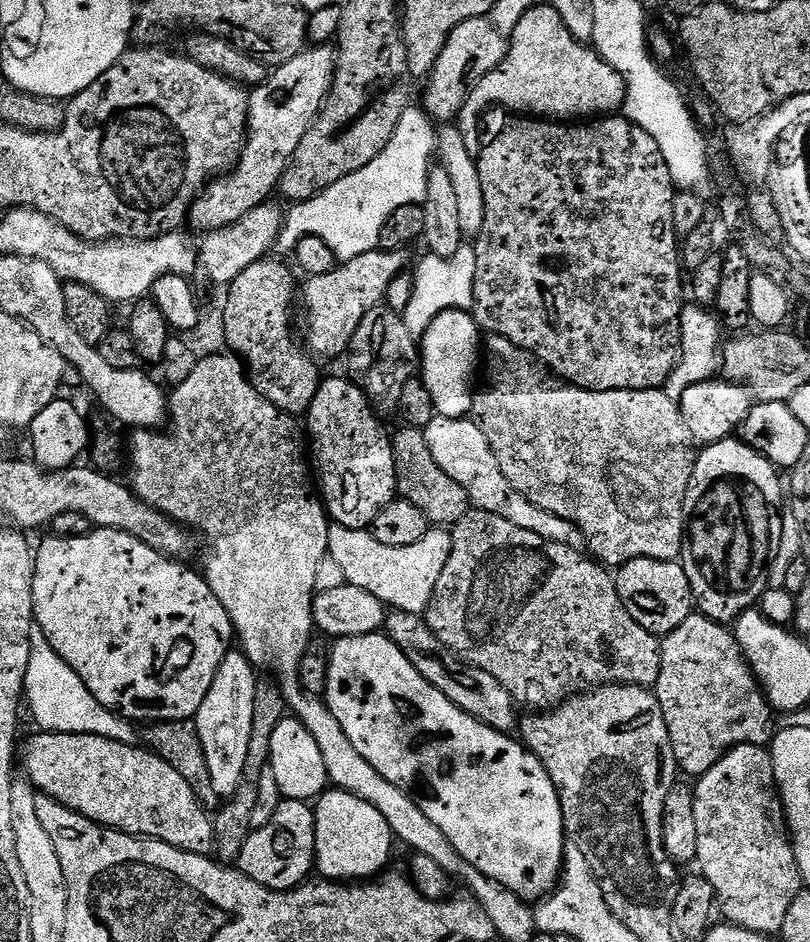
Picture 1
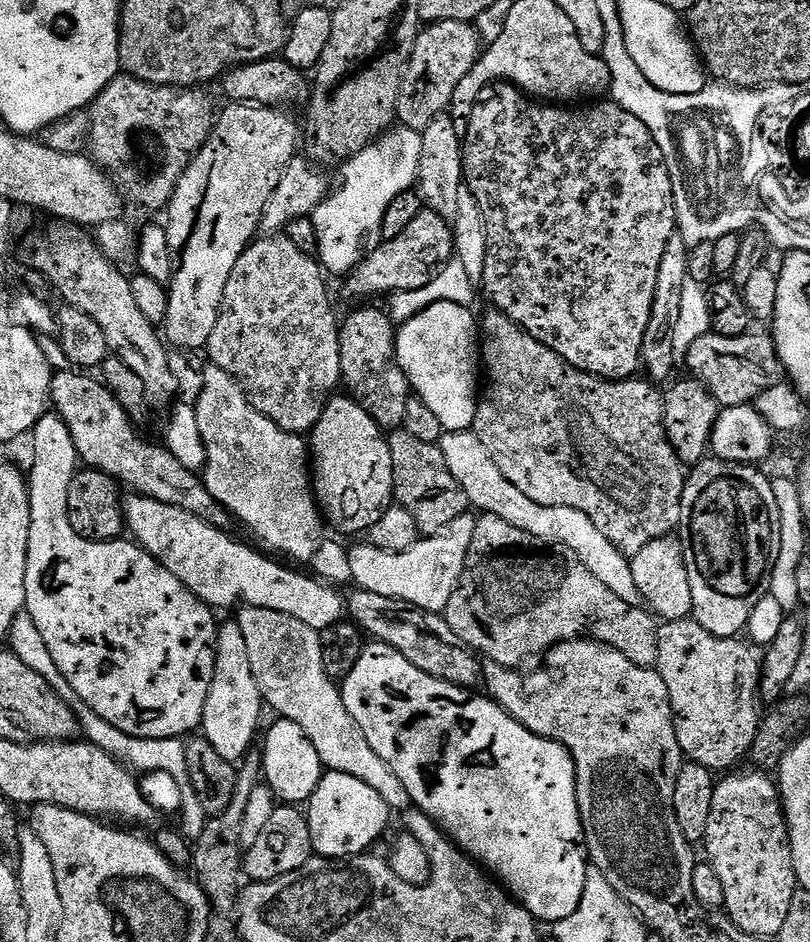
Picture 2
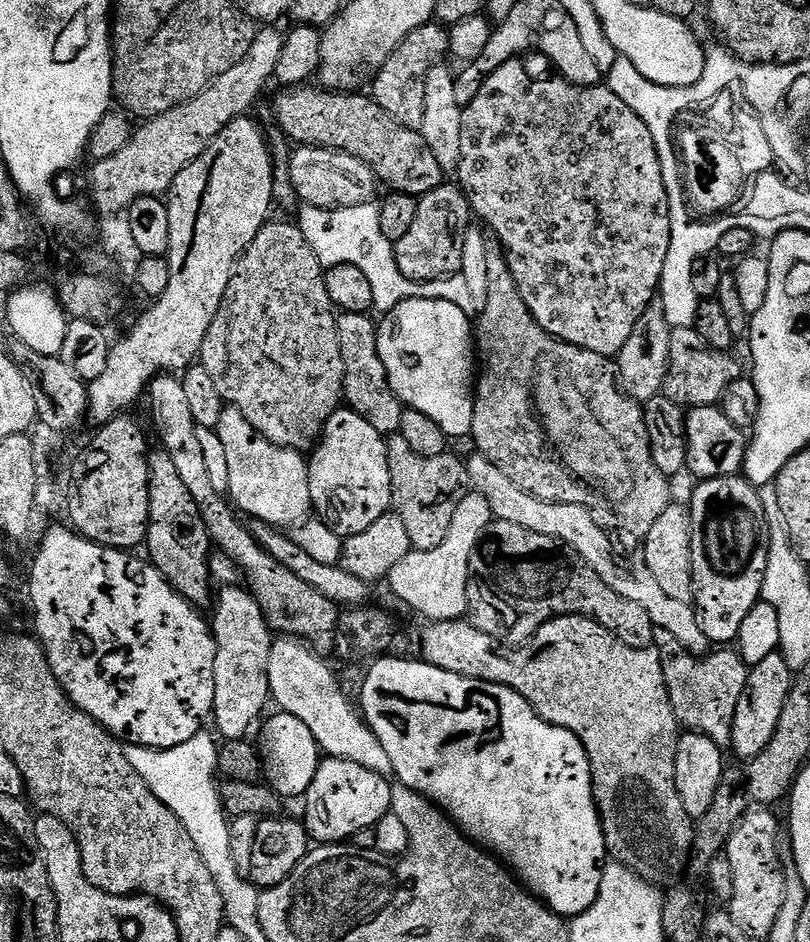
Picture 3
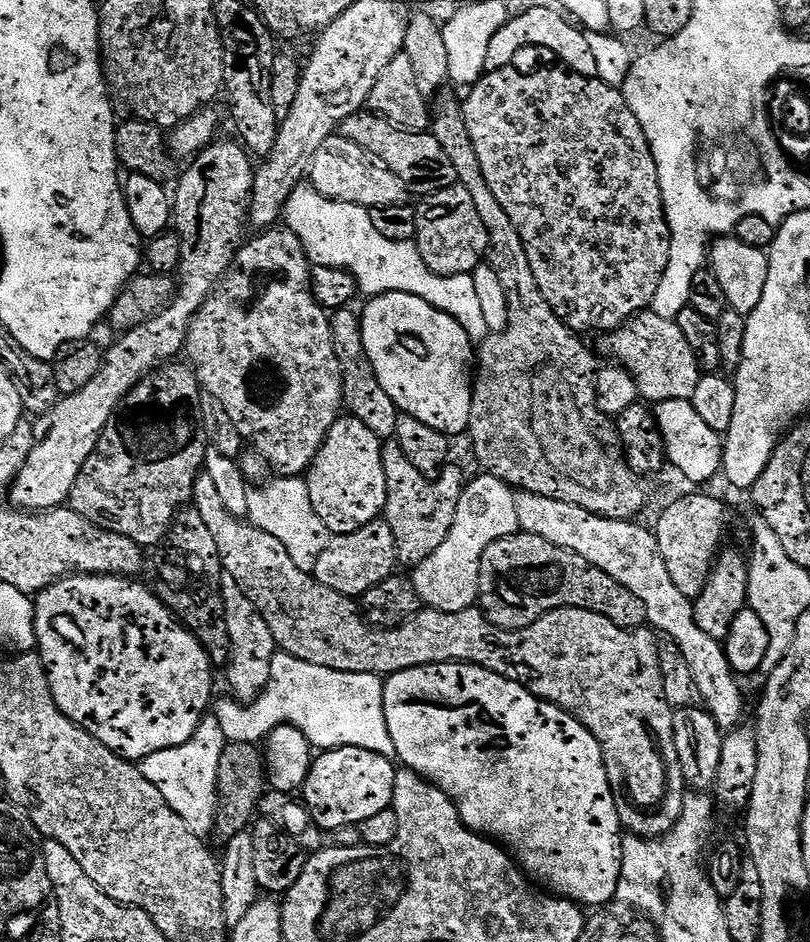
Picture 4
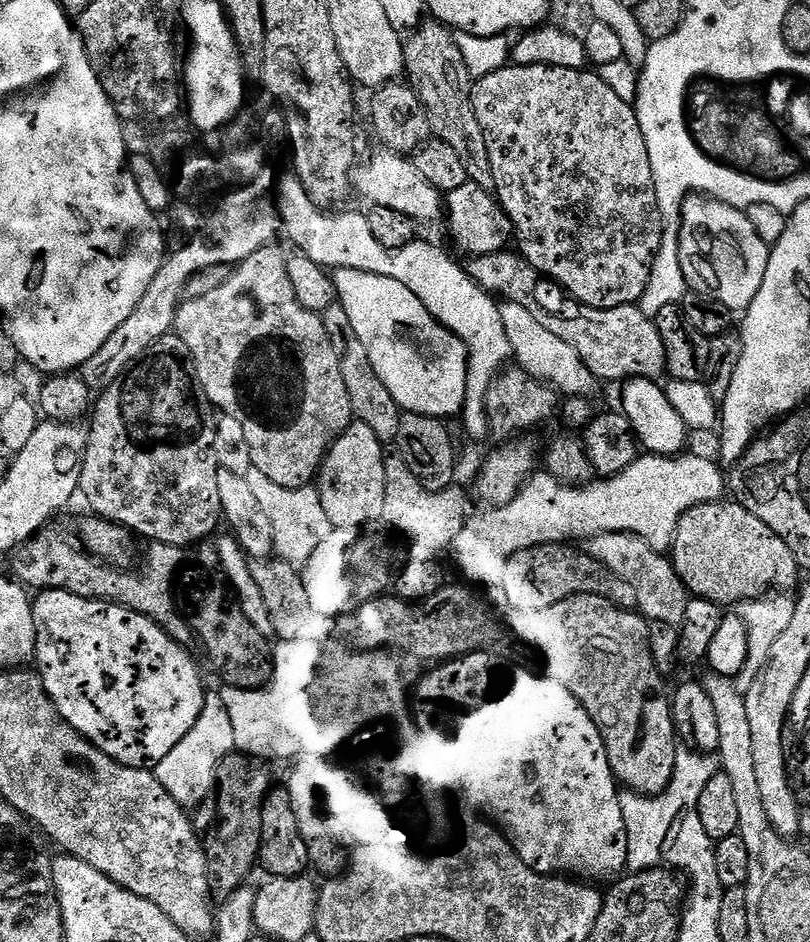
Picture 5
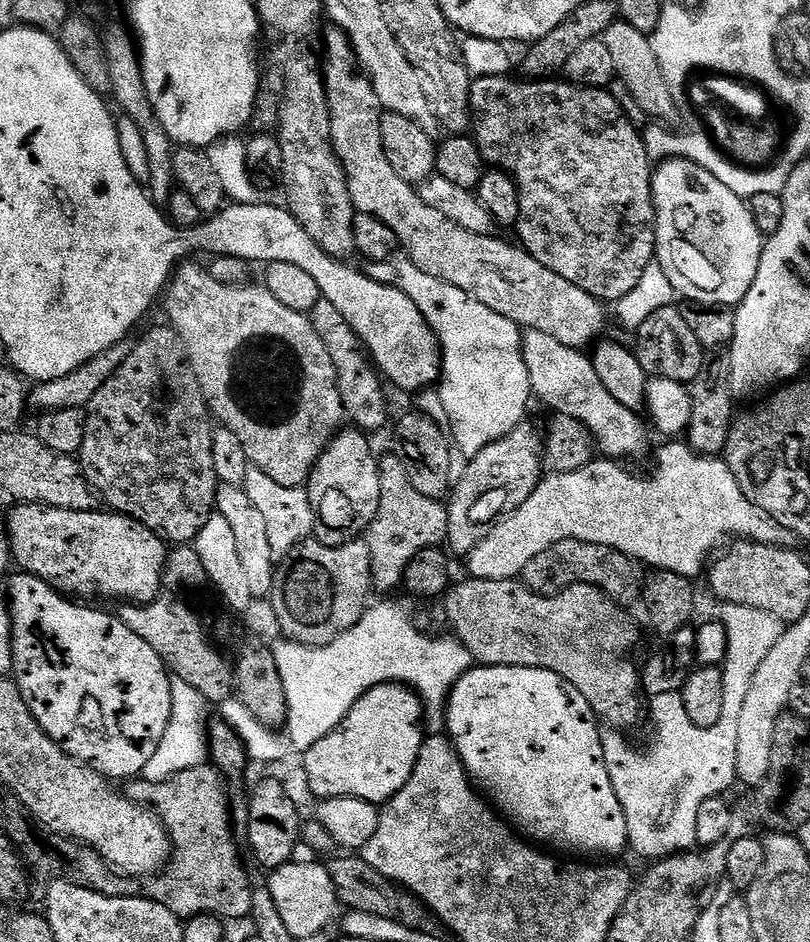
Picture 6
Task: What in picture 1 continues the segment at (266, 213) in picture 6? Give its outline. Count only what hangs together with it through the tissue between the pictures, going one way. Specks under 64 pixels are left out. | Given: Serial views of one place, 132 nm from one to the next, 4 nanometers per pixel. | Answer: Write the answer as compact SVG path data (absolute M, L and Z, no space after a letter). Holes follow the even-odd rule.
M451 308L438 318L419 341L420 366L426 390L430 390L430 398L434 398L436 415L446 418L465 419L472 411L472 397L476 376L478 380L478 364L476 359L482 356L482 329L476 325L471 311L462 308Z

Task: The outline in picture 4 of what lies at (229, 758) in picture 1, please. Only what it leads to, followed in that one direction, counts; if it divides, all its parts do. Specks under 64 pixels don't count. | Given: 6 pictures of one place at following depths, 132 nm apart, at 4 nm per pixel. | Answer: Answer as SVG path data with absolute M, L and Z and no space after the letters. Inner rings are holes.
M222 574L222 598L226 610L226 626L230 630L230 650L228 651L228 684L232 687L231 695L240 702L251 702L263 692L270 682L270 666L277 654L274 634L270 634L270 626L266 626L266 618L242 594L242 586L230 578L230 574Z

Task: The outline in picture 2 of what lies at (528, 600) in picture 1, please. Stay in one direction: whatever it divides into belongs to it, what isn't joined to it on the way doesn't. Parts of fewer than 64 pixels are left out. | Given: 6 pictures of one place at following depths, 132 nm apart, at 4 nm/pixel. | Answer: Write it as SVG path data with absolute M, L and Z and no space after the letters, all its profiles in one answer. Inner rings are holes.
M487 514L476 516L474 538L470 538L464 573L442 615L450 630L454 630L454 634L458 634L473 652L485 661L493 660L507 668L519 669L527 656L539 657L556 644L577 638L597 640L626 654L630 662L643 668L653 667L658 658L657 617L643 607L622 602L614 590L609 590L594 578L594 574L590 574L590 570L586 570L574 550L561 544L544 544L526 534L526 530L518 530L518 526L510 526L510 522L502 522L502 518Z

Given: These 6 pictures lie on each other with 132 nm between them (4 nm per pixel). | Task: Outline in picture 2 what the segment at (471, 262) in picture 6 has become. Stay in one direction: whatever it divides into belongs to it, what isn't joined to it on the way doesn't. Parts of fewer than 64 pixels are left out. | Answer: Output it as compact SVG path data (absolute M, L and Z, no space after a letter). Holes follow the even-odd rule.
M709 334L698 338L690 346L686 363L691 379L697 380L707 388L708 393L724 408L752 404L770 386L778 386L785 379L784 363L775 339L768 336L717 336Z

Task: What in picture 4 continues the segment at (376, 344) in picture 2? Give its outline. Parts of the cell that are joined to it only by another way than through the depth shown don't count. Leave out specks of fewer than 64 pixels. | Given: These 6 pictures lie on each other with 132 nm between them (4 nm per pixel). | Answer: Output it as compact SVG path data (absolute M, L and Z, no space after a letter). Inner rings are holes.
M351 307L333 311L330 316L330 334L334 338L334 354L338 354L338 366L342 370L342 386L344 387L344 408L347 415L358 418L362 426L374 430L381 441L395 437L396 427L402 415L399 408L382 390L382 382L378 382L378 374L374 374L374 366L366 354L366 346L362 342L362 326L359 315Z

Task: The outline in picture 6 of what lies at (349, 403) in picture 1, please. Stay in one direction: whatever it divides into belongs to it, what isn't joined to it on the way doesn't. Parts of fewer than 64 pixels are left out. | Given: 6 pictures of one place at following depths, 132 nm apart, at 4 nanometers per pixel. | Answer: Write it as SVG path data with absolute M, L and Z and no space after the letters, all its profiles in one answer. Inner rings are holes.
M359 430L351 431L341 431L332 439L306 485L318 517L319 539L333 546L347 544L367 533L378 514L382 494L380 462L377 453L372 453L372 444L368 441L371 439Z

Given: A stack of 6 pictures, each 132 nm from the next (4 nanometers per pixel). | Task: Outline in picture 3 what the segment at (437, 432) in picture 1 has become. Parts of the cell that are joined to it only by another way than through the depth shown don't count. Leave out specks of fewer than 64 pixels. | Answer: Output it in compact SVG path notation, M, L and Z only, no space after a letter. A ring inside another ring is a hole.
M479 454L467 457L466 463L471 487L482 494L486 502L490 502L490 510L495 519L514 522L514 526L526 526L526 530L534 530L534 534L546 534L561 540L563 544L569 544L571 548L578 550L578 554L582 554L582 558L586 558L586 562L590 562L590 566L594 566L598 578L602 578L606 586L622 594L622 598L638 602L638 606L642 606L642 610L650 614L653 624L657 628L670 630L670 634L674 634L674 638L682 642L687 652L704 654L709 651L710 641L706 634L702 634L695 607L689 602L678 602L675 598L669 598L662 591L662 586L658 586L654 574L650 574L650 566L646 566L643 558L636 558L633 564L628 560L619 560L612 549L611 538L596 525L597 517L589 509L583 508L581 504L551 504L534 498L529 492L514 486L514 482L510 482L510 478L506 478L506 474L498 470L498 466Z

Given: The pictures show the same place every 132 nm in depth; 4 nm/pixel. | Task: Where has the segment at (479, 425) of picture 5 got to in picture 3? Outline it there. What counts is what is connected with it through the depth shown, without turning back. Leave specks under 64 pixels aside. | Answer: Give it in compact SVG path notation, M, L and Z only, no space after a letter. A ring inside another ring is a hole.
M372 202L349 208L336 208L332 212L328 212L325 208L304 206L298 213L298 227L302 230L310 250L314 250L318 262L324 265L325 269L350 263L358 266L358 269L366 274L374 292L374 308L377 313L389 312L404 300L414 298L454 302L454 306L458 306L463 312L475 313L477 309L474 306L474 298L470 294L464 276L457 274L448 276L445 280L421 282L406 278L402 270L398 270L395 247L388 241L386 234L382 234L382 226L378 226L379 213L379 207Z

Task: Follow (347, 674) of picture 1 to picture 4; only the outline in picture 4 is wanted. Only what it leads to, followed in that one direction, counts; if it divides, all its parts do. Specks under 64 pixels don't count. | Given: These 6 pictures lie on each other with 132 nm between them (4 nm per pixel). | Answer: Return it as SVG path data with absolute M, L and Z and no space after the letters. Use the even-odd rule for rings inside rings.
M427 664L421 668L407 668L395 672L384 680L384 709L386 710L386 726L390 730L390 738L394 738L395 759L403 767L416 772L423 780L430 781L435 788L441 788L454 802L464 825L480 836L489 837L499 842L505 849L515 853L514 859L521 869L537 885L548 884L547 891L566 900L575 900L581 906L588 904L608 904L617 899L620 891L620 871L622 870L622 829L618 810L614 806L614 793L610 790L610 782L606 774L606 766L602 758L600 744L568 712L563 712L545 700L539 700L529 688L507 676L500 676L489 668L477 664Z

